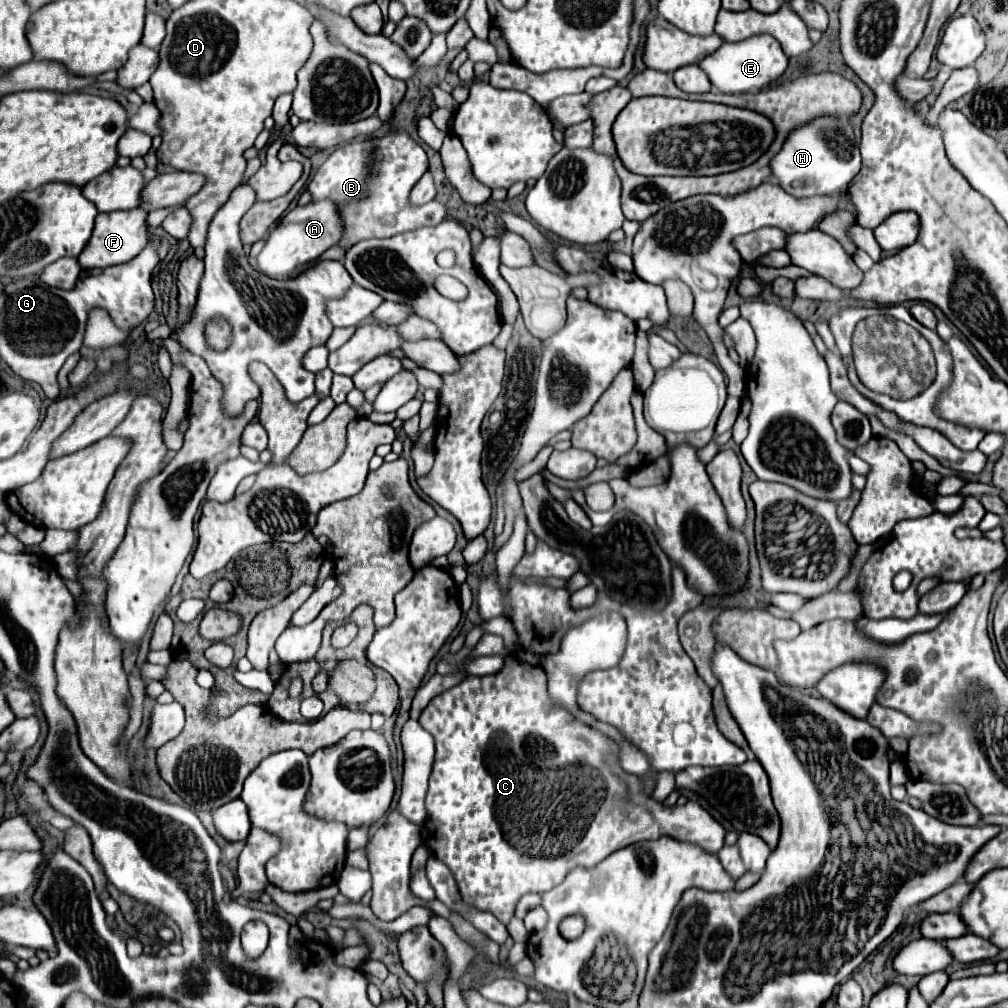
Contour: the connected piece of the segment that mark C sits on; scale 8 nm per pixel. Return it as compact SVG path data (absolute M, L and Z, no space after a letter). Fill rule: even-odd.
M508 658L504 668L498 674L482 676L482 678L476 678L476 676L464 678L458 686L442 692L430 700L430 704L420 714L420 724L436 740L436 756L434 756L430 786L428 786L428 794L426 794L426 814L428 816L422 826L422 844L426 848L430 848L432 854L450 868L464 904L480 910L480 912L492 912L504 924L508 924L508 920L514 916L514 906L520 900L520 896L524 896L526 892L538 892L538 894L548 892L550 888L558 886L564 880L564 876L566 876L566 872L570 872L570 868L594 866L594 864L602 862L606 856L610 856L612 852L626 848L634 842L658 840L660 836L670 836L674 840L698 844L704 852L710 852L710 854L716 854L724 846L724 828L704 808L700 808L700 804L686 802L684 806L662 808L652 798L644 796L642 792L638 792L638 790L634 792L634 788L628 788L626 784L640 784L640 780L636 776L630 776L620 770L618 746L610 738L606 738L600 732L588 728L586 724L574 720L568 712L562 712L562 708L554 708L554 704L550 704L550 700L546 700L546 674L542 672L542 668Z

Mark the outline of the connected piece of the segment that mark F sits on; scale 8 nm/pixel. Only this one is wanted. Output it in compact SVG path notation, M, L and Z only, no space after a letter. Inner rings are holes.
M136 208L130 212L98 214L92 238L88 240L86 248L78 256L78 262L82 264L82 268L108 268L108 266L116 266L116 264L126 264L132 258L136 258L148 246L148 240L150 240L146 216L148 216L148 212L142 208Z

